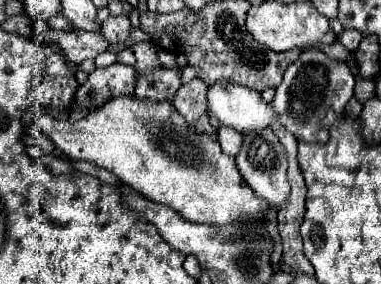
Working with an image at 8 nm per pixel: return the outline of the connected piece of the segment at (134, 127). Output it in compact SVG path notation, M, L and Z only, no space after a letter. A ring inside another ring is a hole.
M126 95L126 97L112 99L106 105L90 111L88 117L84 117L76 123L54 119L44 111L40 111L36 119L38 119L38 125L42 127L42 131L68 157L90 161L98 167L112 171L124 185L130 185L132 189L140 191L150 201L172 207L184 219L188 219L192 223L210 223L210 225L218 227L218 231L222 235L230 233L234 239L240 239L242 235L246 235L248 225L250 225L246 219L264 221L264 211L268 209L268 203L262 203L262 199L258 199L254 195L254 191L250 191L250 187L246 187L246 181L242 179L242 175L236 167L236 161L222 153L220 143L212 135L204 135L204 133L196 135L194 127L184 123L182 115L178 115L178 111L174 111L174 105L170 101L154 103L154 101L136 99L134 95L130 95L130 97Z

